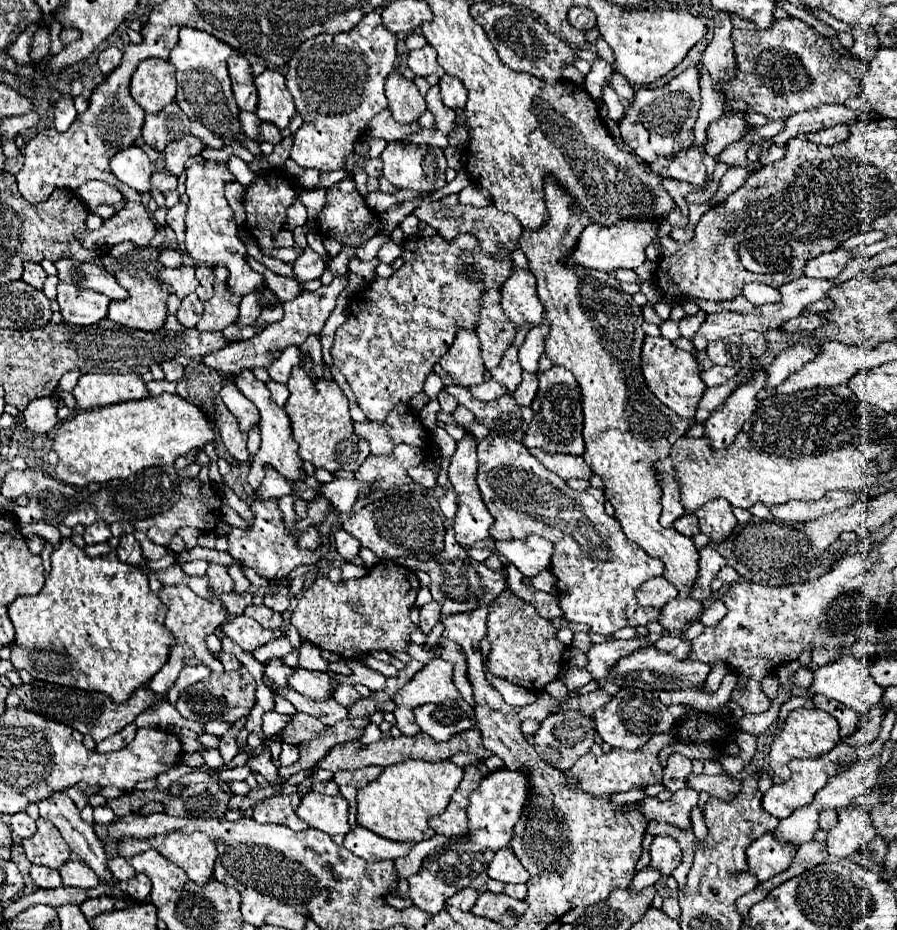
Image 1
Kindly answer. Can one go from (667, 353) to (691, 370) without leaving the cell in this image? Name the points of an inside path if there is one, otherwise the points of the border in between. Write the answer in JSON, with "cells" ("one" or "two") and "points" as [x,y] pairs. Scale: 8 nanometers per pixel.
{"cells":"one","points":[[675,360],[687,362]]}

